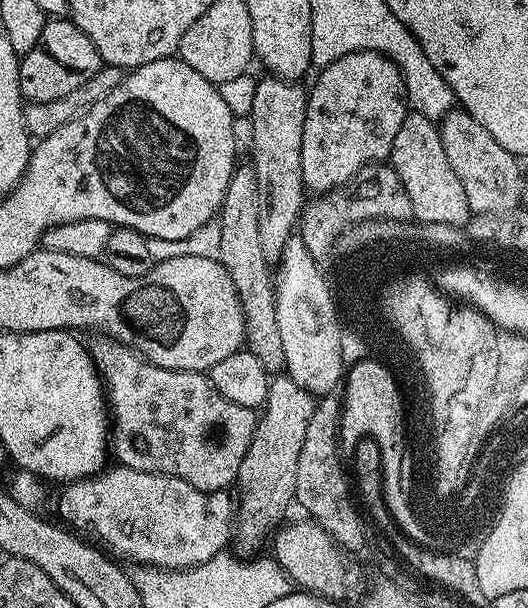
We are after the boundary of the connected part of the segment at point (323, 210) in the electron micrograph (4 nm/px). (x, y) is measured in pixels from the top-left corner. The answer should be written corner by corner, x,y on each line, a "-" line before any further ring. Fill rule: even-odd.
381,163
376,166
377,183
375,179
374,189
371,189
363,195
366,203
357,203
357,197
349,201
349,197
333,197
324,194
322,197
312,198
302,209
301,220
305,222
305,239
311,251
319,261
327,261
329,249
331,249
331,239
337,235
337,231
350,221
359,220
359,217
365,217
368,221
387,220
408,222
413,217
413,208
411,207
410,196
407,195
406,189
402,185
392,164
-
361,205
361,207
359,207

